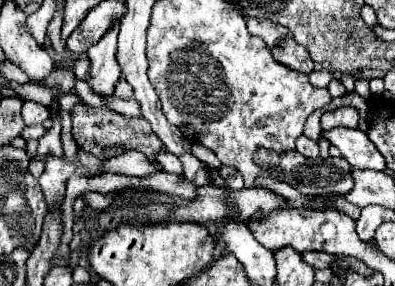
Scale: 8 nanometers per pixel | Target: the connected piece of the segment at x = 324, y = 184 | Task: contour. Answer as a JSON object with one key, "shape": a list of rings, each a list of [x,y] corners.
{"shape":[[[258,149],[254,155],[254,161],[260,167],[270,167],[270,165],[278,165],[282,167],[284,175],[282,181],[290,183],[294,189],[298,189],[304,195],[348,195],[348,191],[354,187],[354,179],[352,179],[352,167],[344,157],[318,157],[318,159],[306,159],[304,155],[300,155],[298,151],[292,153],[274,153],[274,151],[266,151],[266,149]]]}

